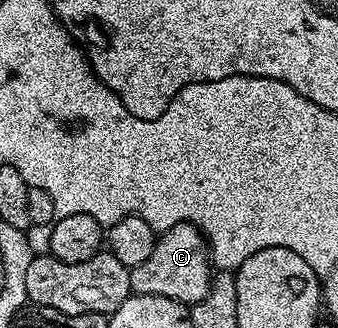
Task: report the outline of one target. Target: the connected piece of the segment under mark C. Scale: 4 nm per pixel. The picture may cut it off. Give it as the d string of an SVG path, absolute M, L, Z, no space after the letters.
M186 223L173 226L158 236L155 251L151 251L151 256L143 263L139 263L139 267L129 270L129 288L134 294L170 297L181 302L182 305L192 307L203 299L203 295L207 295L209 284L213 282L214 276L215 266L211 260L211 250L208 241L205 239L205 234L201 232L198 226Z

